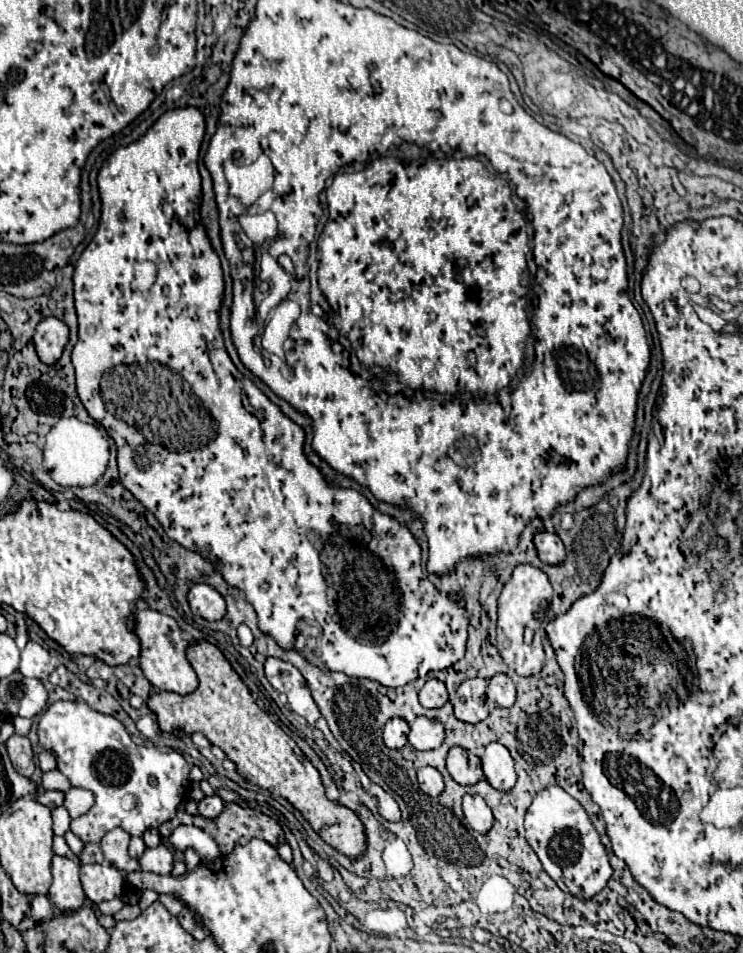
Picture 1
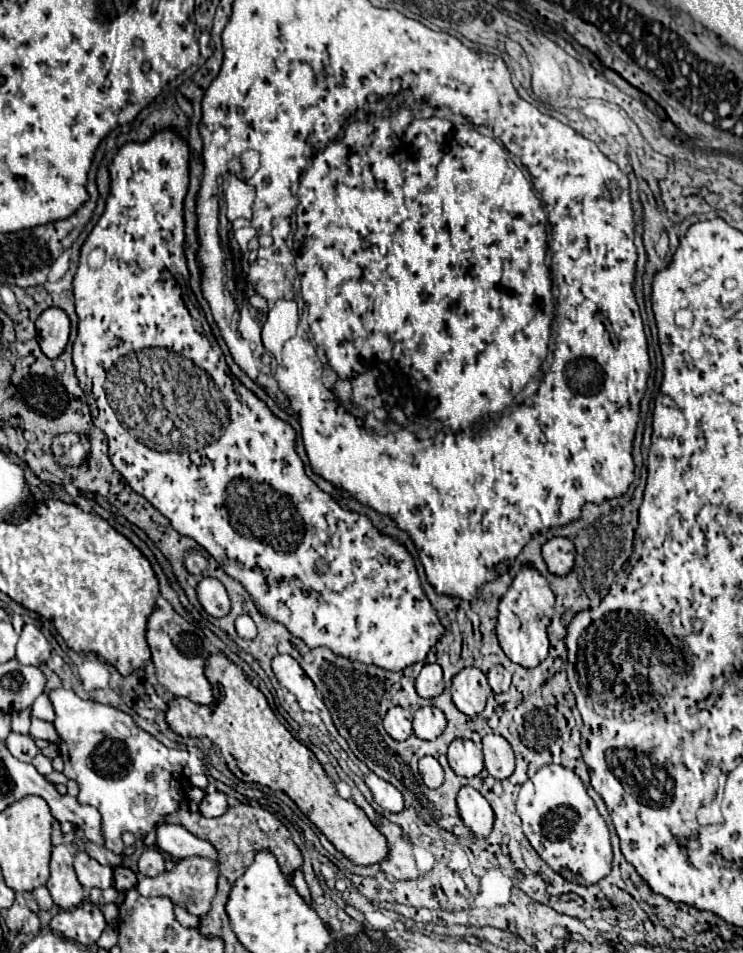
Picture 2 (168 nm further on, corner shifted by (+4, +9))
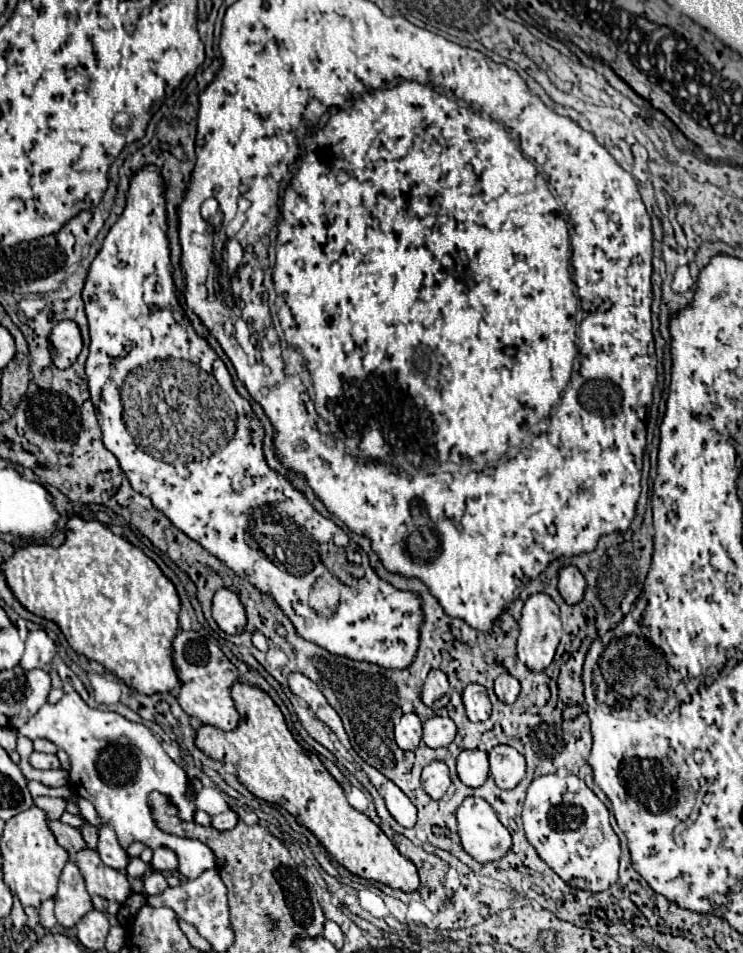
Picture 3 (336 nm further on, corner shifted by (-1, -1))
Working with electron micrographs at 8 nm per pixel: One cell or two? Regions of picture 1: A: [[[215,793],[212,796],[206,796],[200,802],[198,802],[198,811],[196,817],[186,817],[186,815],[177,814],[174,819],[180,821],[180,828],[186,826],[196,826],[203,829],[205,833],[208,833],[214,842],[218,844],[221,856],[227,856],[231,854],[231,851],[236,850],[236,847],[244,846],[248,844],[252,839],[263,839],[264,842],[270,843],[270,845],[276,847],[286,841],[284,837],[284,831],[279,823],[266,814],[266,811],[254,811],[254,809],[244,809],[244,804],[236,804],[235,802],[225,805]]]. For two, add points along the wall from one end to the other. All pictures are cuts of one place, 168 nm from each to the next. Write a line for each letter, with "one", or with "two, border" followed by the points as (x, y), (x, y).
A: two, border (225, 805), (214, 818), (198, 815)

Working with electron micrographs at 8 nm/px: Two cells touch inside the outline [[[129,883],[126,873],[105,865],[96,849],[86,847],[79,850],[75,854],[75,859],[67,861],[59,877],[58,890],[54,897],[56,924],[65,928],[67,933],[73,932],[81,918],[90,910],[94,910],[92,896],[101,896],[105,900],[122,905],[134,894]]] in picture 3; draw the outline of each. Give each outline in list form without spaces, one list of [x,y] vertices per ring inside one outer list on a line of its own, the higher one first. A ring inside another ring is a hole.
[[[86,847],[79,850],[74,861],[83,875],[87,893],[91,897],[101,896],[122,905],[134,894],[126,873],[105,865],[96,849]]]
[[[69,859],[58,882],[55,893],[56,924],[71,933],[81,918],[94,910],[92,897],[87,893],[86,883],[74,859]]]

